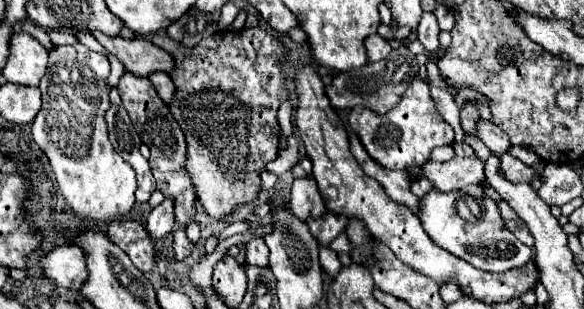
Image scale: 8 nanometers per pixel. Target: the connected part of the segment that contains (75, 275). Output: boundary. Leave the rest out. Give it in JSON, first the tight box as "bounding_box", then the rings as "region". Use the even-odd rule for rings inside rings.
{"bounding_box":[39,246,87,290],"region":[[[55,246],[47,256],[41,258],[39,266],[43,268],[43,276],[67,290],[79,290],[87,278],[83,250],[71,256],[71,246]]]}

